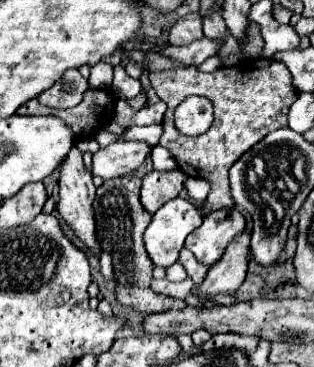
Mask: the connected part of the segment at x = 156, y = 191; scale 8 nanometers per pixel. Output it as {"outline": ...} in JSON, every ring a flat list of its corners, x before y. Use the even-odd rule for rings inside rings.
{"outline":[[178,169,174,171,152,171,142,179,142,189,140,189,140,201,142,207,148,213,156,213,164,203,168,203,172,197,176,197,182,187,184,181,188,177,184,173,180,173]]}

